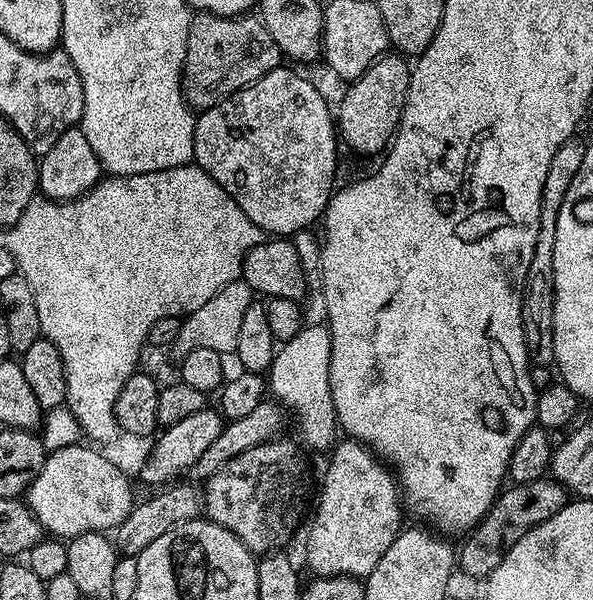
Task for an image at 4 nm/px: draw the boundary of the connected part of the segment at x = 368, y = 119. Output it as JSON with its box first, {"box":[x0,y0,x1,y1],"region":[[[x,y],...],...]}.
{"box":[336,52,411,155],"region":[[[390,52],[377,58],[364,76],[345,87],[346,95],[336,106],[336,129],[343,143],[346,141],[358,154],[381,155],[389,147],[402,119],[411,69],[405,57]]]}

